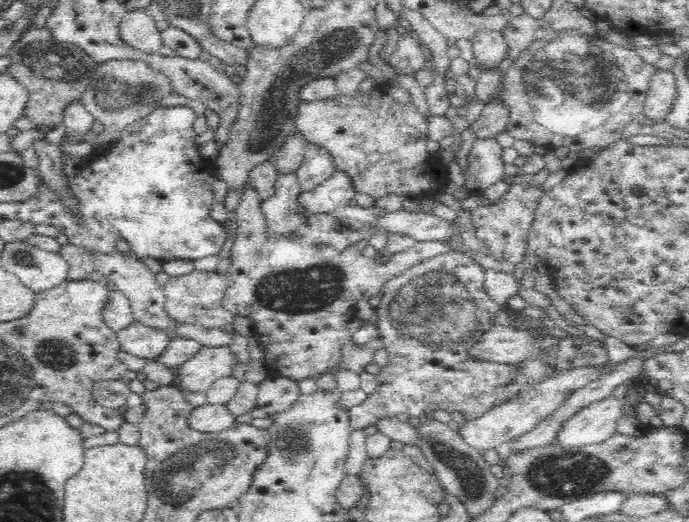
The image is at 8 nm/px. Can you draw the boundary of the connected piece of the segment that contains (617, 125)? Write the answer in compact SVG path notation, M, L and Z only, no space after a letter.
M551 33L548 38L532 42L503 75L497 97L510 105L506 131L514 139L525 139L546 149L567 146L572 154L589 148L605 148L623 138L626 125L643 113L649 80L656 71L654 64L645 62L637 50L630 50L628 46L612 44L596 35Z

